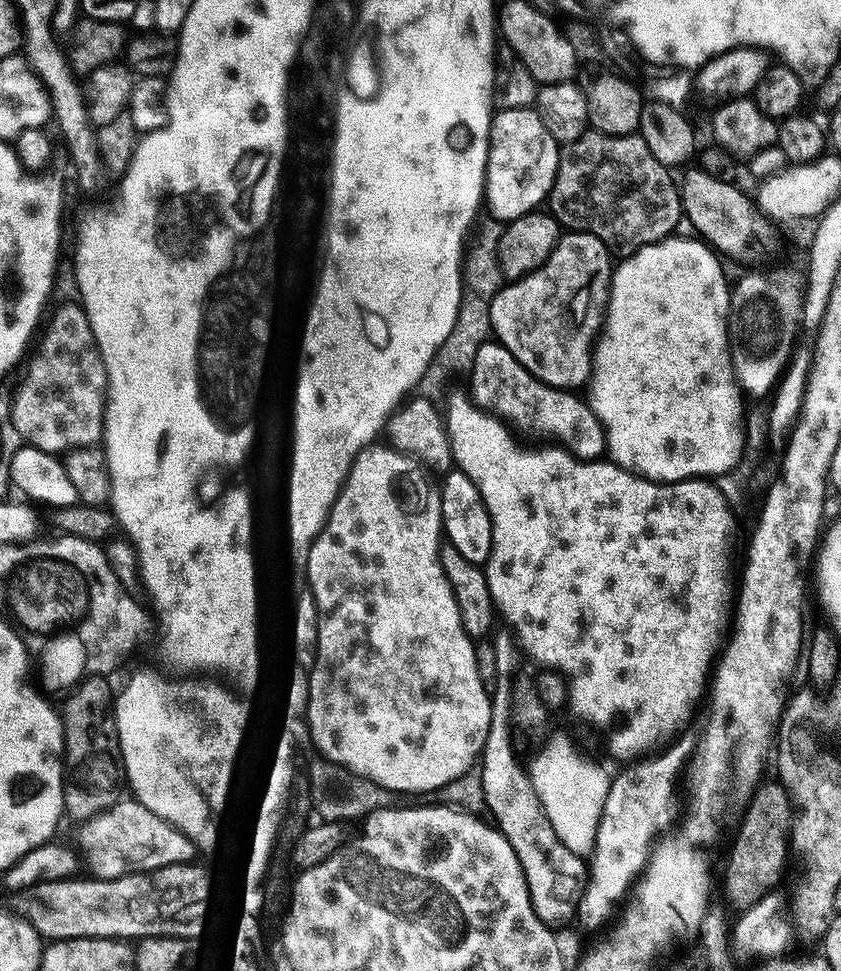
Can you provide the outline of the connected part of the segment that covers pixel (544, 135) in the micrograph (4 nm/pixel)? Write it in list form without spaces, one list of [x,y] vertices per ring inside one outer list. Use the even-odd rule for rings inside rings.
[[[501,107],[492,118],[492,141],[488,151],[488,170],[484,179],[486,208],[497,221],[511,222],[528,212],[535,212],[547,201],[552,193],[554,178],[560,165],[560,141],[554,138],[535,107],[505,108]]]

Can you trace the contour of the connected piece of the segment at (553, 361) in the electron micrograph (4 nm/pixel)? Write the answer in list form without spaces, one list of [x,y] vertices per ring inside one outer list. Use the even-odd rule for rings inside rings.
[[[565,231],[561,235],[548,261],[538,270],[515,282],[505,283],[493,298],[491,305],[491,331],[530,374],[555,388],[580,390],[592,379],[596,345],[608,314],[608,300],[612,296],[613,253],[608,245],[589,232]]]

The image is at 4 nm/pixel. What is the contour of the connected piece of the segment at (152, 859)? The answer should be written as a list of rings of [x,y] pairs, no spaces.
[[[131,798],[118,800],[79,825],[78,848],[82,853],[83,863],[84,860],[88,863],[88,872],[93,877],[114,879],[132,872],[147,872],[148,869],[186,864],[197,859],[195,856],[198,856],[198,849],[190,842],[190,838],[186,838],[162,818],[158,818],[158,814],[150,814],[146,806]]]

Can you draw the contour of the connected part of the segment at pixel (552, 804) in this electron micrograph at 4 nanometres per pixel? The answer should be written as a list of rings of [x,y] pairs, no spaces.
[[[554,736],[543,745],[545,748],[533,758],[532,765],[527,765],[526,771],[562,842],[570,846],[574,854],[588,858],[596,848],[596,835],[612,789],[613,777],[608,776],[602,765],[583,756],[570,737]]]

